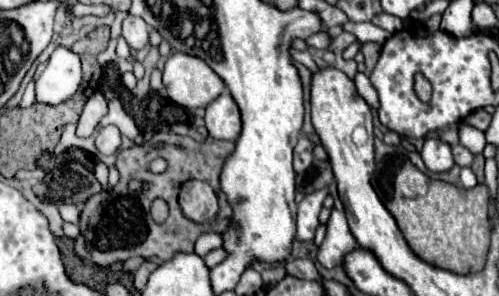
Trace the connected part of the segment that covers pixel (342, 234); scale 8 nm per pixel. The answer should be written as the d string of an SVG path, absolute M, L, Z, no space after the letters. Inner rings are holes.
M332 209L326 237L316 251L316 261L322 267L332 269L336 265L344 265L346 255L352 253L354 249L358 249L358 241L354 239L344 213Z

